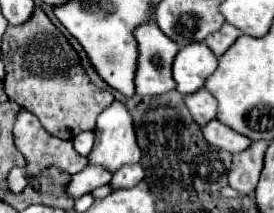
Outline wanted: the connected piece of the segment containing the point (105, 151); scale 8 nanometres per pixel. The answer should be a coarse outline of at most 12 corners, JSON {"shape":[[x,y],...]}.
{"shape":[[113,100],[97,118],[89,164],[114,174],[141,158],[131,112]]}

